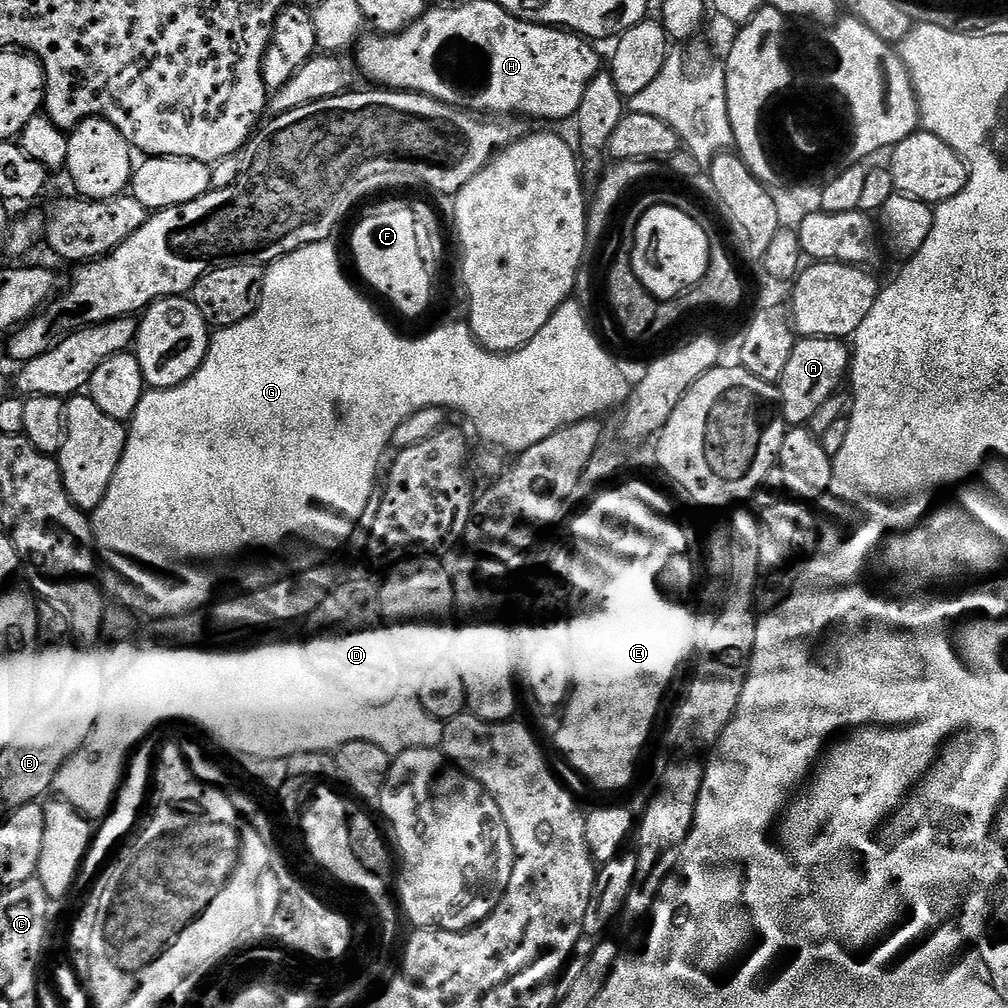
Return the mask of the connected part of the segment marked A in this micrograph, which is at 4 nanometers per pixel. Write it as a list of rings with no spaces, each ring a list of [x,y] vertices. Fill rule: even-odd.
[[[810,336],[797,339],[794,350],[790,354],[790,360],[786,365],[786,370],[778,381],[778,391],[780,402],[784,409],[784,418],[789,425],[804,426],[808,419],[815,417],[820,407],[831,398],[836,392],[836,387],[840,383],[845,383],[850,372],[850,348],[843,339],[830,336]]]

